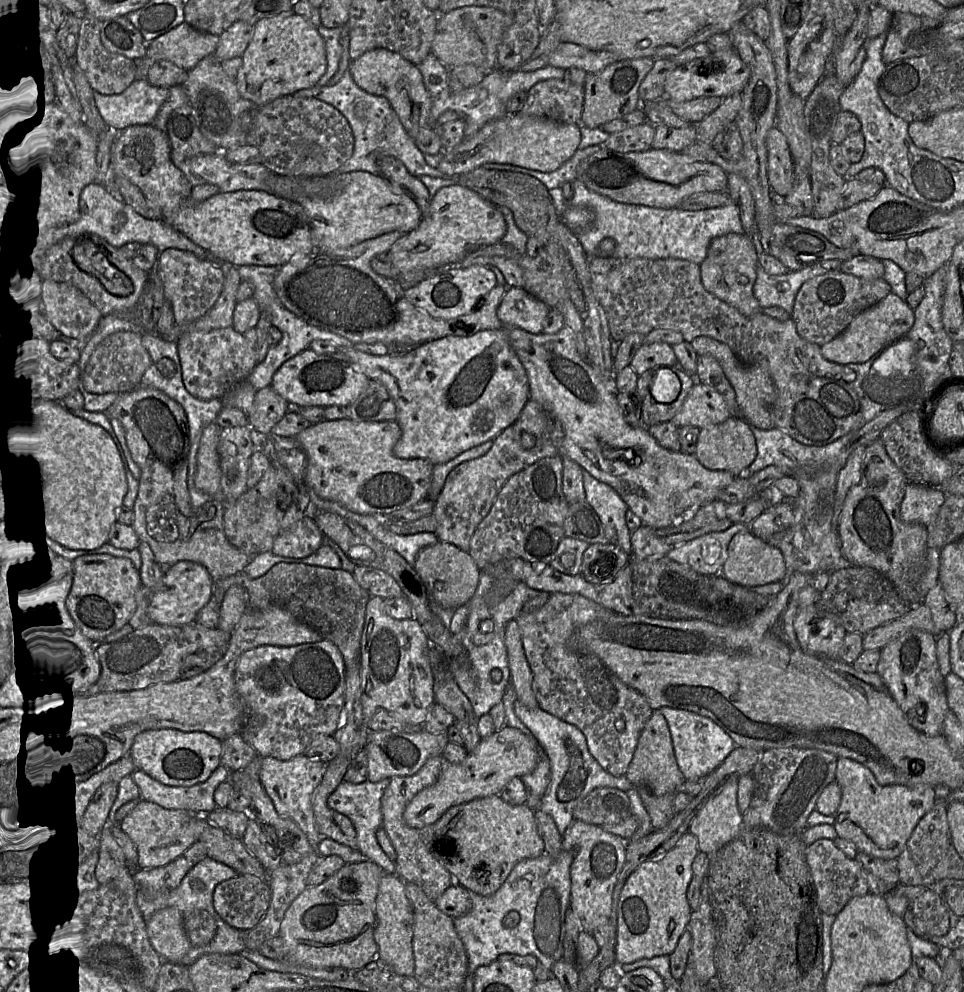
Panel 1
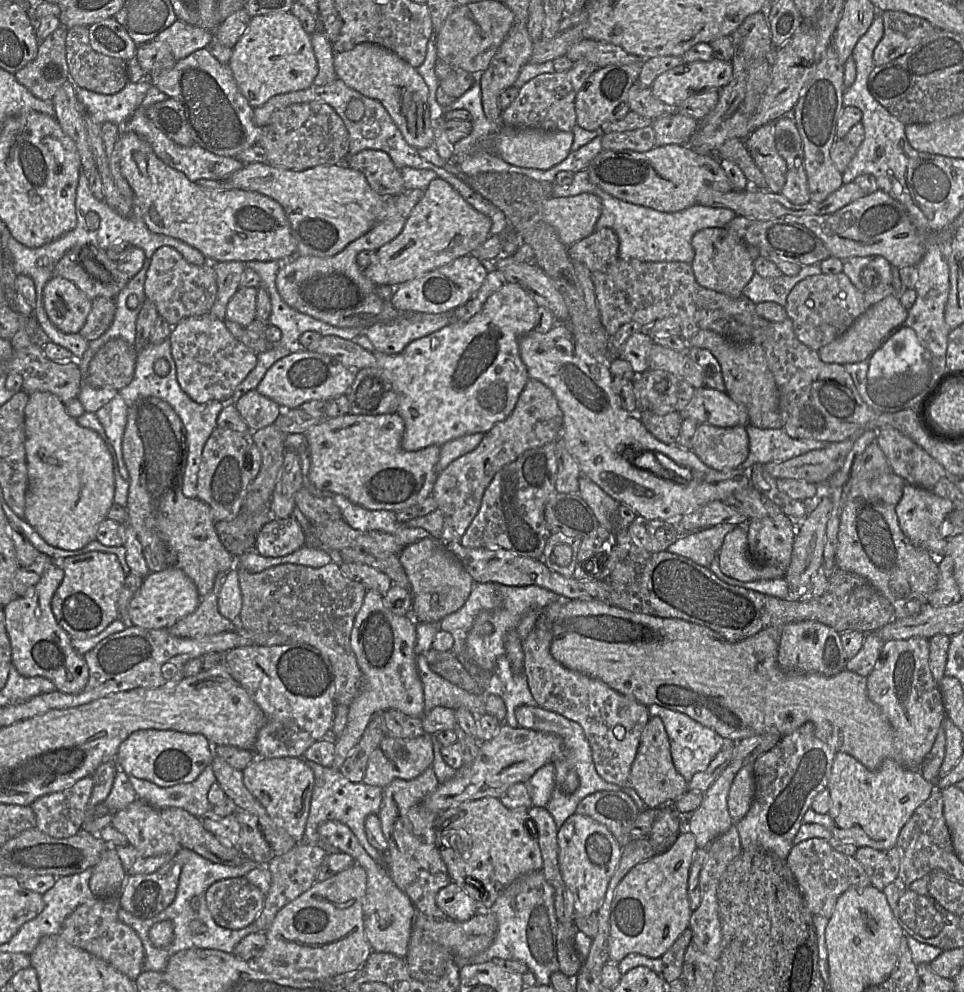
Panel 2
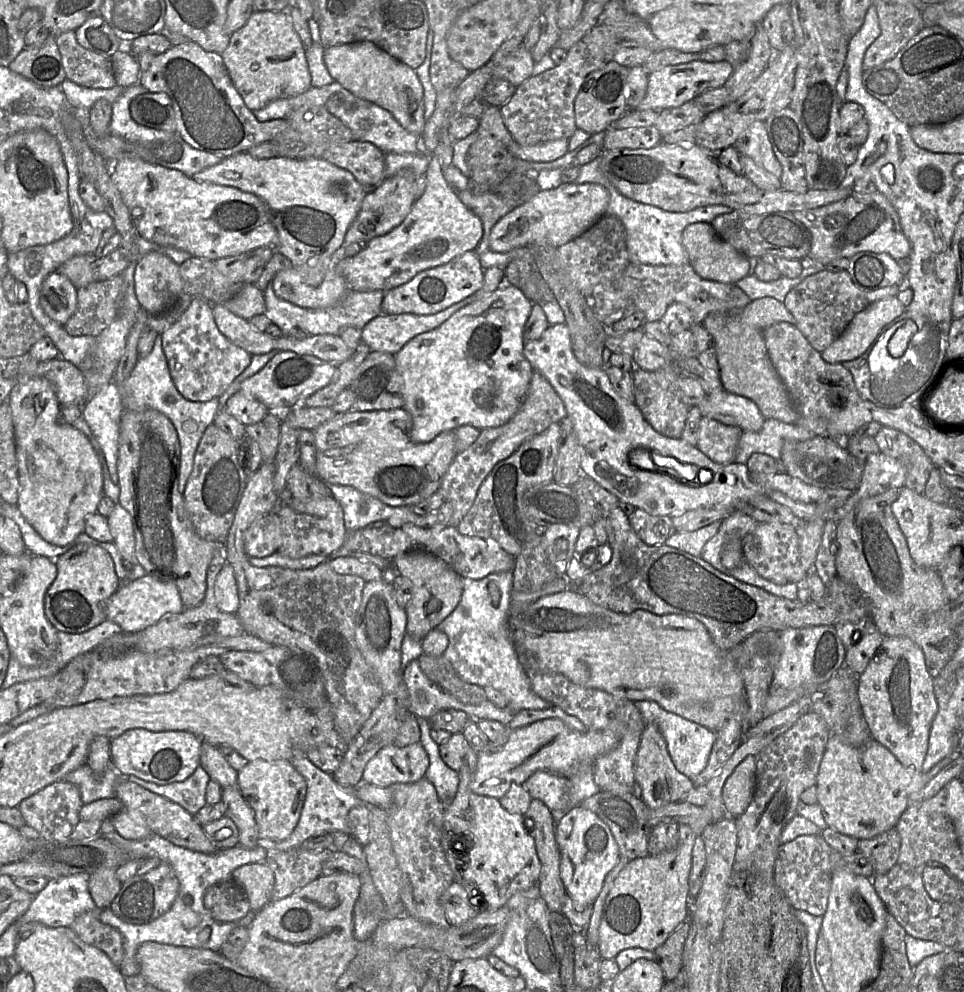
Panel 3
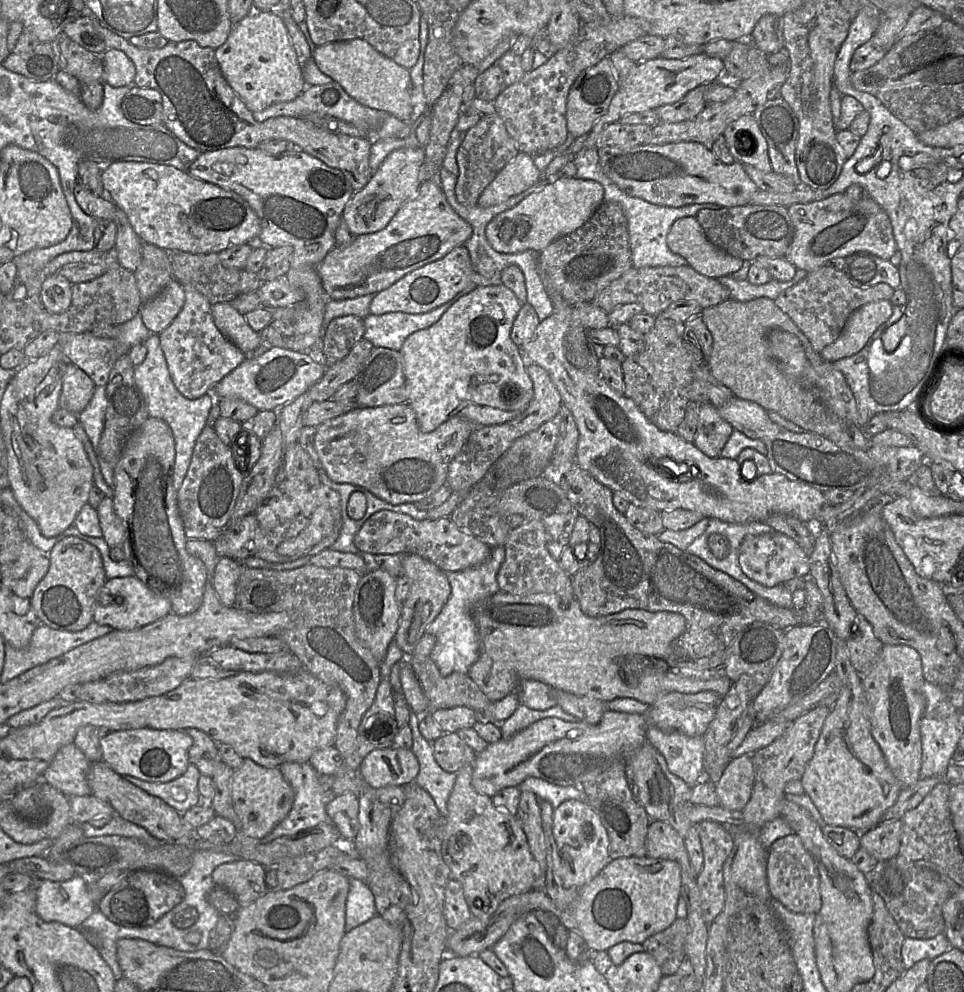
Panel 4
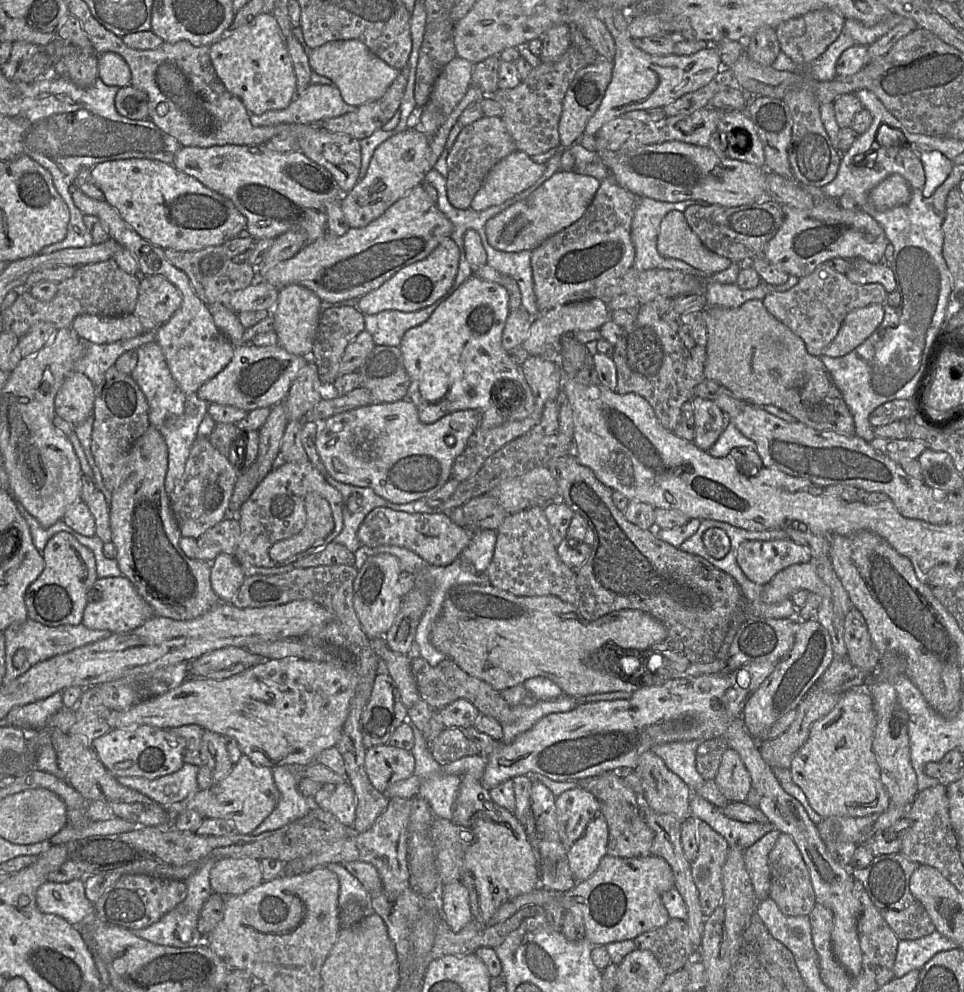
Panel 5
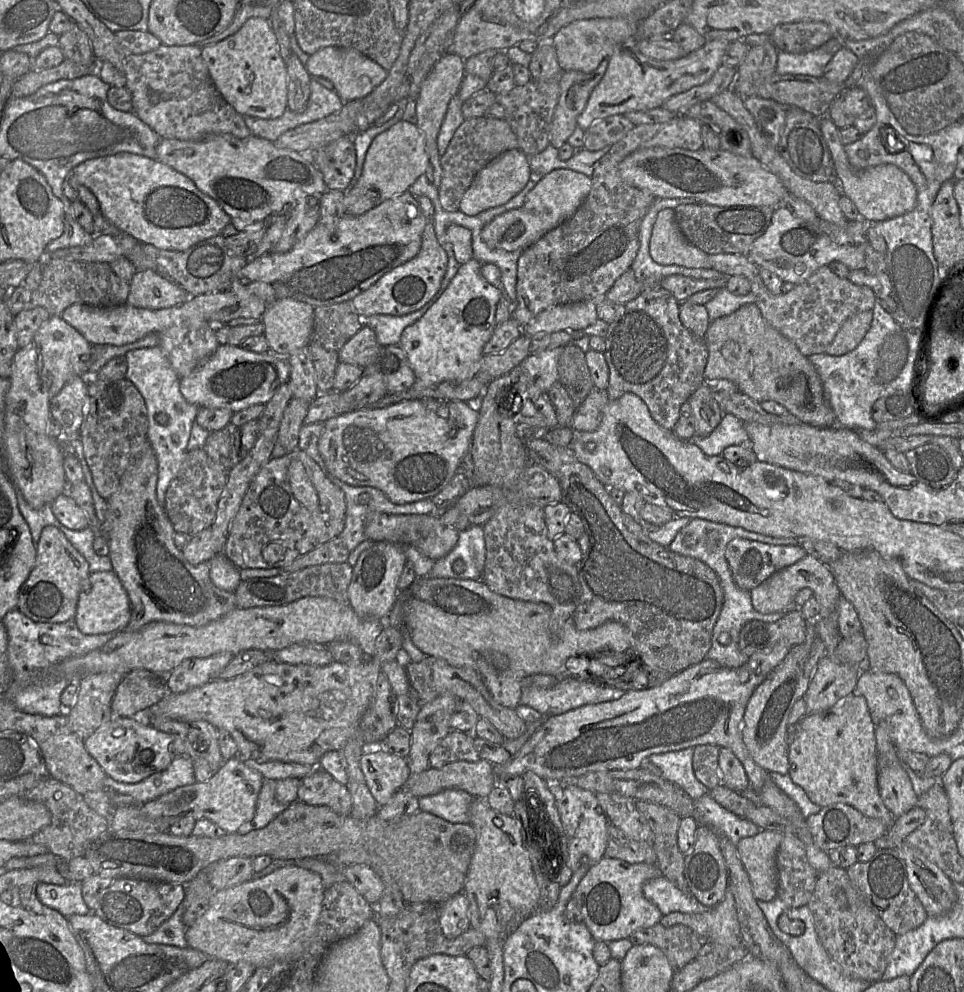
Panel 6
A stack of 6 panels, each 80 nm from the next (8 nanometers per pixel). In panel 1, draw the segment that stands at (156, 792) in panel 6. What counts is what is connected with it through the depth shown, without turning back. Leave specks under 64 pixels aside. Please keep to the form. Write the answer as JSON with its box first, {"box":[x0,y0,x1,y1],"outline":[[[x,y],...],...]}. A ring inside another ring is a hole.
{"box":[131,765,230,815],"outline":[[[220,765],[203,783],[190,787],[164,785],[143,771],[135,770],[131,778],[139,789],[140,799],[168,810],[181,810],[193,815],[208,815],[217,806],[214,801],[216,788],[229,781],[230,771]]]}

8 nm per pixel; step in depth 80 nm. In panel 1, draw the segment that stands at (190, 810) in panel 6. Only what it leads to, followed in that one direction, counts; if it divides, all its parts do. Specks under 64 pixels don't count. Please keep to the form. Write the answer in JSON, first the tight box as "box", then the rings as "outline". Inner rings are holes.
{"box":[259,755,326,846],"outline":[[[303,755],[289,760],[276,758],[262,758],[259,780],[265,792],[272,800],[276,812],[283,818],[290,819],[306,834],[309,842],[317,846],[326,838],[321,835],[316,826],[316,820],[312,808],[312,798],[315,790],[322,781],[326,764],[309,760]]]}

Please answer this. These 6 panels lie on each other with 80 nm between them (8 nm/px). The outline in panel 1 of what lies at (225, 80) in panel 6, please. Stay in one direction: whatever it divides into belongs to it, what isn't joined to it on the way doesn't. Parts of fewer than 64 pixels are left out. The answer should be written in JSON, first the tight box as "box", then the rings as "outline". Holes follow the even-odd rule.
{"box":[235,11,327,107],"outline":[[[293,11],[256,22],[253,25],[252,38],[241,58],[242,65],[238,69],[235,84],[239,95],[251,102],[254,107],[315,86],[327,69],[325,42],[317,27]]]}

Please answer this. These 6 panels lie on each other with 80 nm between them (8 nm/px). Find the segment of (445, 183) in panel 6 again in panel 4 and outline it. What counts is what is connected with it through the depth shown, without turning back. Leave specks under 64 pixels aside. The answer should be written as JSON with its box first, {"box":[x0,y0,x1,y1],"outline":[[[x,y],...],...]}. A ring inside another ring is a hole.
{"box":[455,113,520,206],"outline":[[[496,113],[482,116],[476,125],[463,134],[456,154],[458,165],[455,184],[456,200],[464,206],[474,206],[483,190],[492,182],[499,171],[520,153],[516,142],[509,135],[503,120]]]}

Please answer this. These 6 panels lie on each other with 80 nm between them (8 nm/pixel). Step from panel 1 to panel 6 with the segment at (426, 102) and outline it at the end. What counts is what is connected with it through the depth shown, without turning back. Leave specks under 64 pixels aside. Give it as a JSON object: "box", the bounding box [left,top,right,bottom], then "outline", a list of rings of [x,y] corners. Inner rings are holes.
{"box":[305,46,388,102],"outline":[[[336,46],[322,48],[310,55],[305,66],[312,77],[319,76],[331,81],[333,89],[344,102],[365,98],[388,76],[387,70],[361,52]]]}

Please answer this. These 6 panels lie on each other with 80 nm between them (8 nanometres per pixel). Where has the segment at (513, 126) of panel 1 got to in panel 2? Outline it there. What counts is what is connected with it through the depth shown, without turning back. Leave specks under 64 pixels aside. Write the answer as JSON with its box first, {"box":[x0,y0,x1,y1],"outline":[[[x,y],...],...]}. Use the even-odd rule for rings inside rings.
{"box":[494,126,573,170],"outline":[[[502,126],[494,136],[495,153],[511,165],[547,170],[567,158],[571,152],[573,139],[572,131],[544,131],[535,128]]]}

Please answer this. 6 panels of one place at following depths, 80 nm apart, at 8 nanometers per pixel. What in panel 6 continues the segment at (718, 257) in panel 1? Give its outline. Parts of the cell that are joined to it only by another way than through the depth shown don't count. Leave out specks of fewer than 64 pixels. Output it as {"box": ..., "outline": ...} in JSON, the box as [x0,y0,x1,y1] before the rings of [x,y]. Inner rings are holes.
{"box":[649,209,710,269],"outline":[[[674,209],[661,210],[649,242],[651,258],[661,265],[710,269],[709,255],[692,245],[680,231]]]}

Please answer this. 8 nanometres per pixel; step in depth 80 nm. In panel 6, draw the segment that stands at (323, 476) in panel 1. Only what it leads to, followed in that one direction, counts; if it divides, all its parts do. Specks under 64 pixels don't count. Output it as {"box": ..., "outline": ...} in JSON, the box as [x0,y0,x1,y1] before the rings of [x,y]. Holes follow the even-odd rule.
{"box":[318,398,479,504],"outline":[[[417,398],[380,408],[367,407],[326,420],[318,450],[327,470],[341,481],[375,487],[396,504],[411,503],[435,496],[462,470],[478,418],[479,406],[462,400]]]}

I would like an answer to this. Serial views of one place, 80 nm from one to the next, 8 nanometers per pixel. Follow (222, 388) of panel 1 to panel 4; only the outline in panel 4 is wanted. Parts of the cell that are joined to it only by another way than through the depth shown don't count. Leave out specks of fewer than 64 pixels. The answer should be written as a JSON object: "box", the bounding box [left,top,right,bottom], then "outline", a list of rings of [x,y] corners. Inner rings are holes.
{"box":[158,285,247,400],"outline":[[[192,285],[182,287],[184,305],[172,323],[158,335],[175,387],[184,397],[193,400],[211,393],[214,386],[247,356],[218,330],[209,301]]]}

